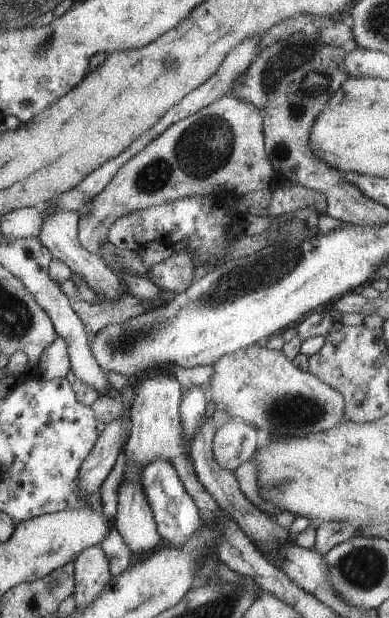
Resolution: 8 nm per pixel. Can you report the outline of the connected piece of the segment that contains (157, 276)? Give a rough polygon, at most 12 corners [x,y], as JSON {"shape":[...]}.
{"shape":[[183,249],[149,267],[146,276],[171,296],[195,282]]}

